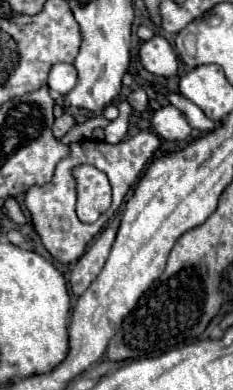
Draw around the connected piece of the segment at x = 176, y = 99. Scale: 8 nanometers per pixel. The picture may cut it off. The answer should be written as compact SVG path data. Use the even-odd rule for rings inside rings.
M157 86L157 90L163 92L163 94L167 96L167 100L185 114L185 118L189 120L189 124L191 124L193 128L197 128L197 130L201 130L201 132L209 132L209 130L213 130L213 128L217 126L217 122L205 118L205 114L201 112L201 108L197 108L193 102L189 102L189 100L183 98L181 94L171 94L171 92L167 92L167 90L161 88L161 86Z

